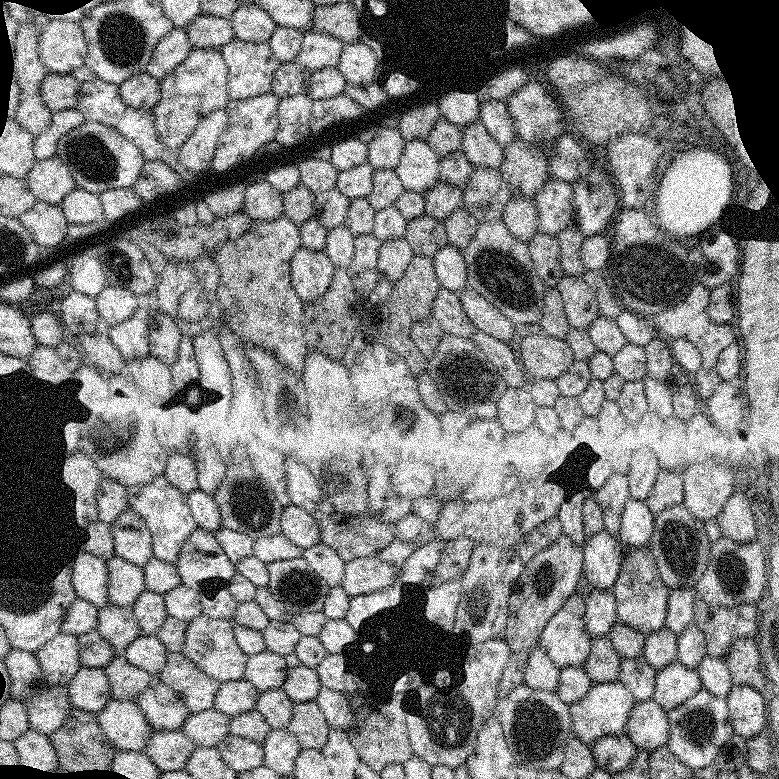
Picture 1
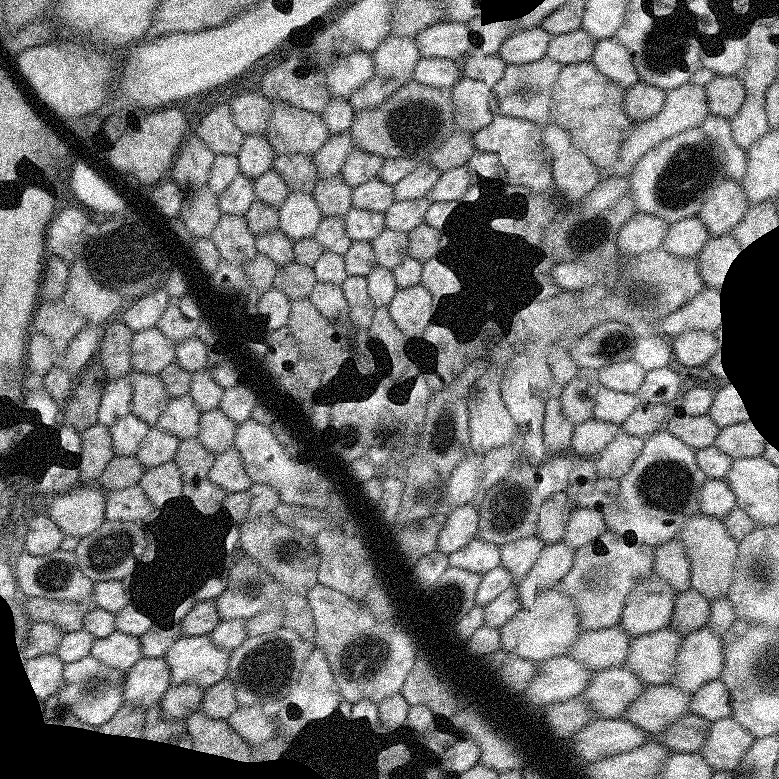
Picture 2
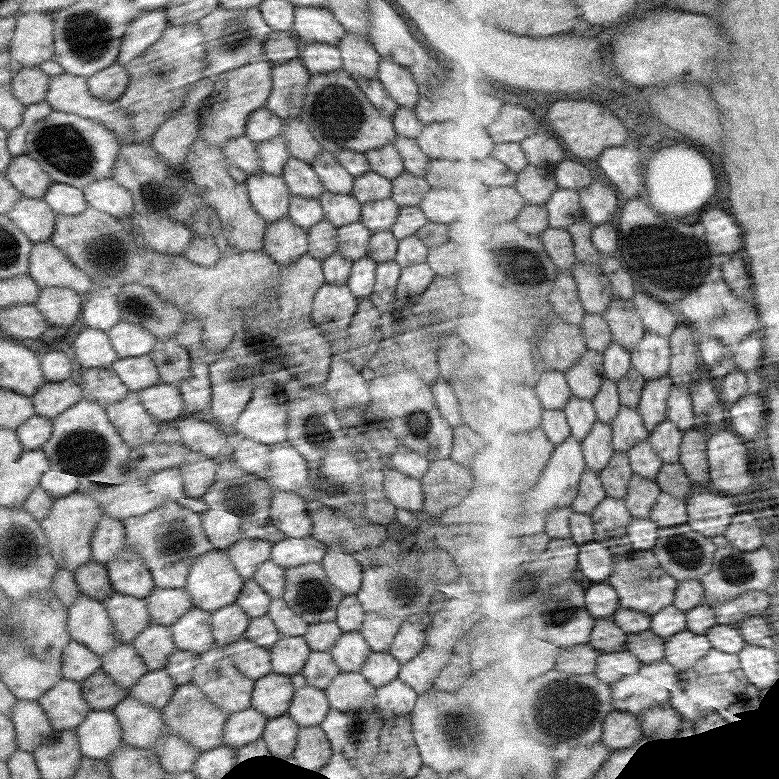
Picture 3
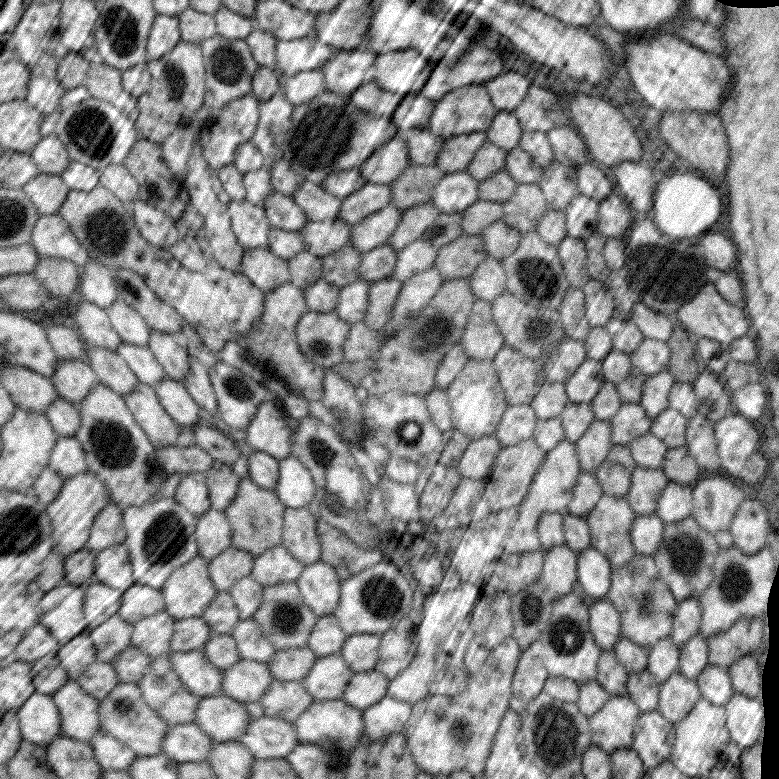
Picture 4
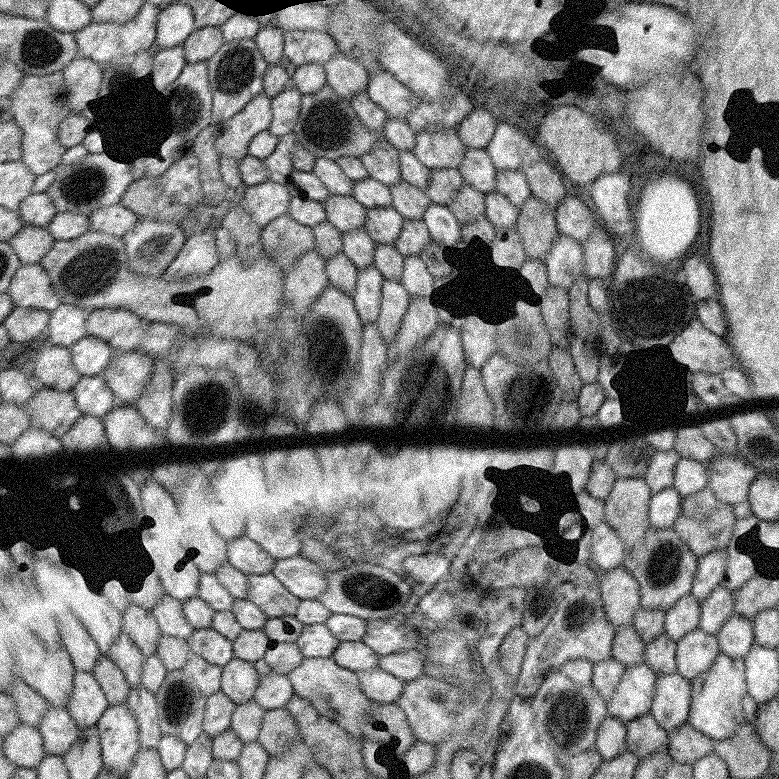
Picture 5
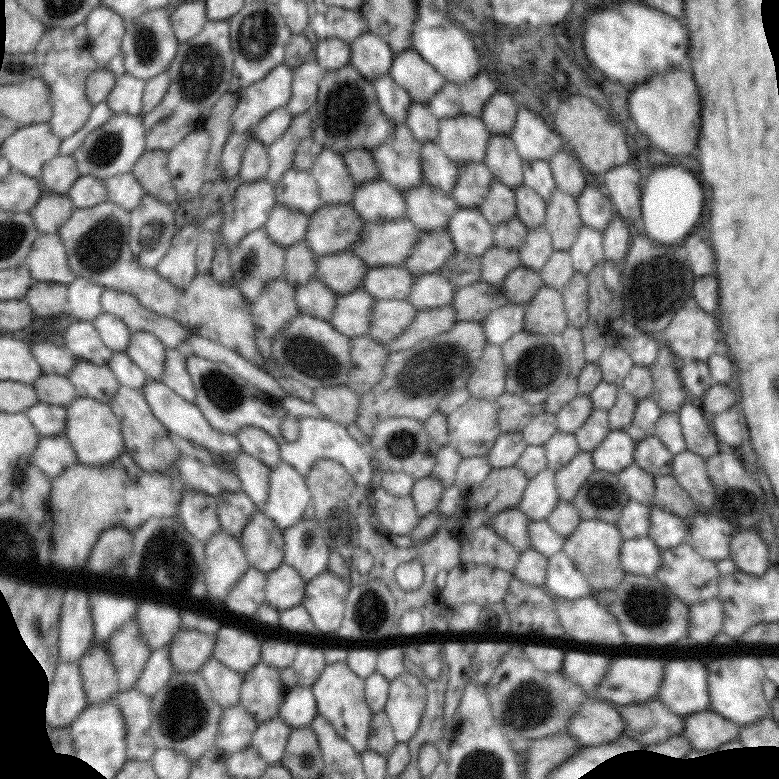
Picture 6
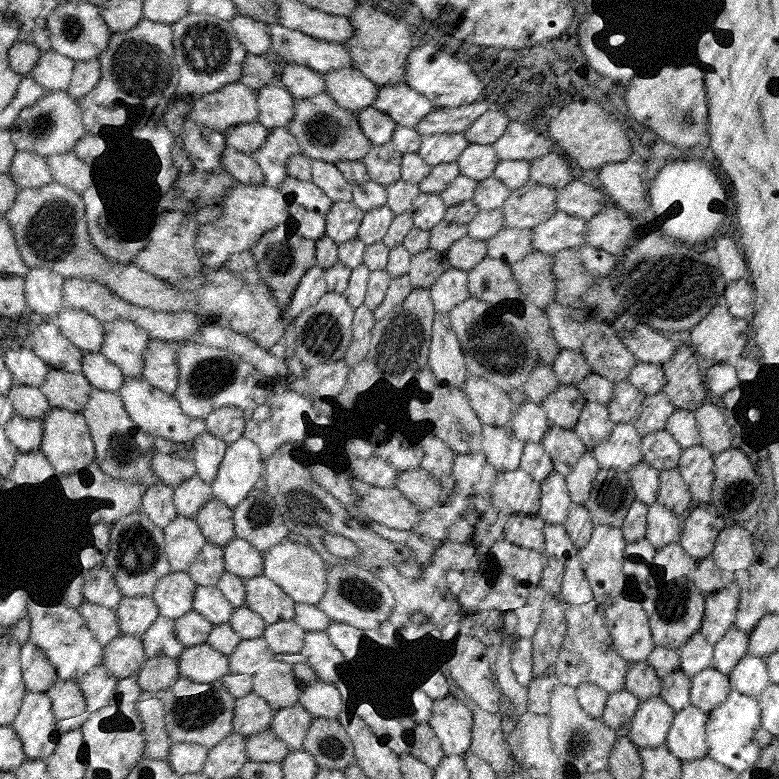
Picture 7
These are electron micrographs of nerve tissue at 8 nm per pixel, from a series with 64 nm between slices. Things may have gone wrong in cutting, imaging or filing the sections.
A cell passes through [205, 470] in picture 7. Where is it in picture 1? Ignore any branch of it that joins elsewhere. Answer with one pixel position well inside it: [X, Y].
[274, 467]

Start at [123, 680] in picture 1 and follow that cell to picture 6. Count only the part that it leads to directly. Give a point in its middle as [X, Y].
[138, 709]

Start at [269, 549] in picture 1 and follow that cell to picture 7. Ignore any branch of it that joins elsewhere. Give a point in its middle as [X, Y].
[243, 559]

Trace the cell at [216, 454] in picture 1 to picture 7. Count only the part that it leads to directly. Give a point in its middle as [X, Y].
[190, 498]

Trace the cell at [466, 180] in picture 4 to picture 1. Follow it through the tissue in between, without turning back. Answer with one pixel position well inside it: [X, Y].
[421, 168]

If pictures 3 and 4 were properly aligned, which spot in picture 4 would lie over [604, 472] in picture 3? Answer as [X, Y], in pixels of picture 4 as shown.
[603, 466]

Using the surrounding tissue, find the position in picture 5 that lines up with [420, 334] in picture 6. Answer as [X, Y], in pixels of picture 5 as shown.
[412, 335]

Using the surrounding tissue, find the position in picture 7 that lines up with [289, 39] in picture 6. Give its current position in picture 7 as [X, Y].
[246, 57]

